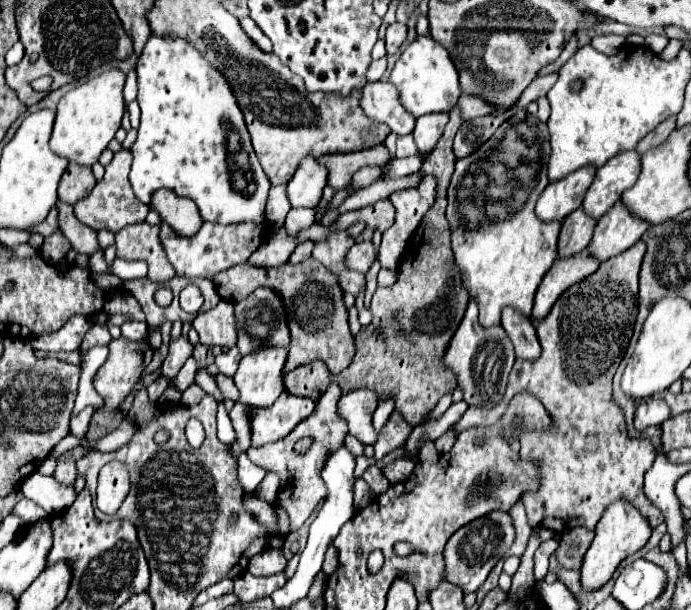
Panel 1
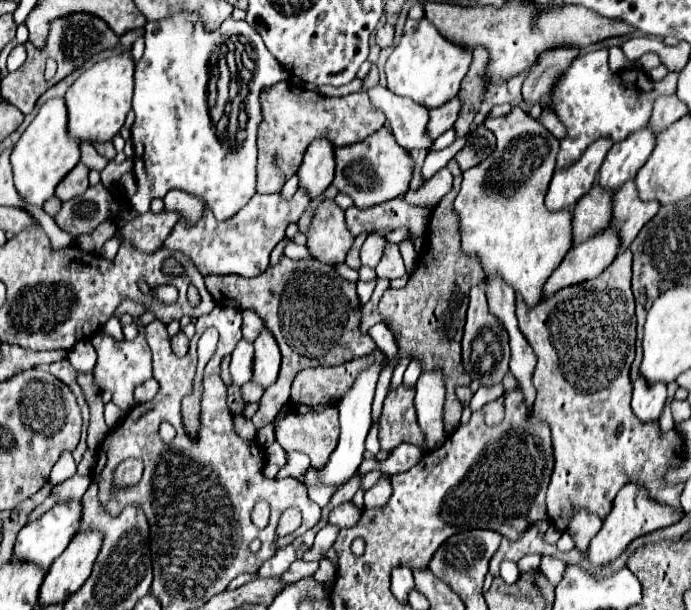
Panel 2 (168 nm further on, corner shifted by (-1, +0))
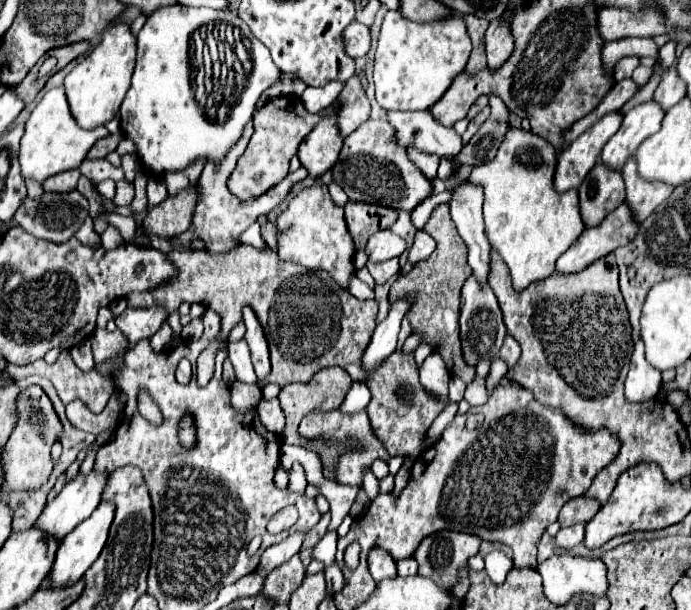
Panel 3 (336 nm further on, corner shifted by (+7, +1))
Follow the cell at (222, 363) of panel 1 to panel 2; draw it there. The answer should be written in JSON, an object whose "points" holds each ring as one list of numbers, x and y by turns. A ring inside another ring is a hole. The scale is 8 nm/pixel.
{"points":[[240,340,236,350,232,352,232,362,230,362,230,374,234,384,242,386,252,380,252,362,254,362,254,346,246,340]]}

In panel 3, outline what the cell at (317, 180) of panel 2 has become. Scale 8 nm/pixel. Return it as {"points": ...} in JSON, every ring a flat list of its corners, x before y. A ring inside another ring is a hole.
{"points":[[328,115,300,143,298,159,302,167,306,167,308,175,312,179,318,179,336,163,340,147,342,147,342,137,338,133,336,119,334,115]]}

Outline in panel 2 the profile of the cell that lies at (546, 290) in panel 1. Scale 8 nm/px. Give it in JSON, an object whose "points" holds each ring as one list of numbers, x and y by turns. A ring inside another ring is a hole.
{"points":[[606,228,602,234,574,246,560,266,552,272,544,286,544,296,558,292,566,286,586,282,602,274,616,258,620,250,620,234,616,228]]}

